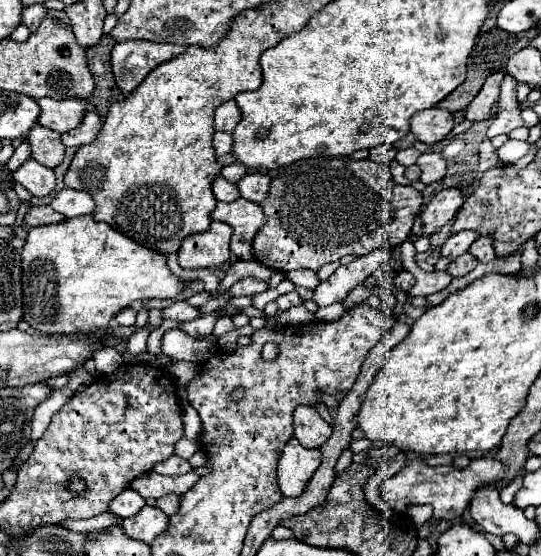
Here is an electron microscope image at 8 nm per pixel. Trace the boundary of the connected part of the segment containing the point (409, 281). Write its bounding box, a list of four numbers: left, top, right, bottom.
[395,271,415,293]

